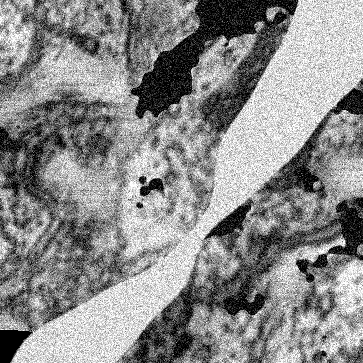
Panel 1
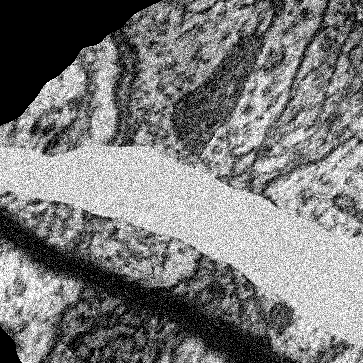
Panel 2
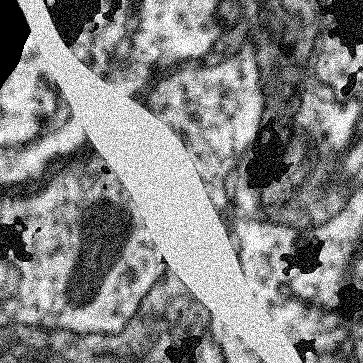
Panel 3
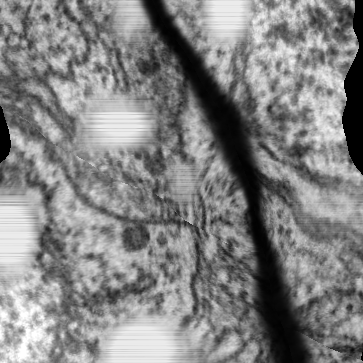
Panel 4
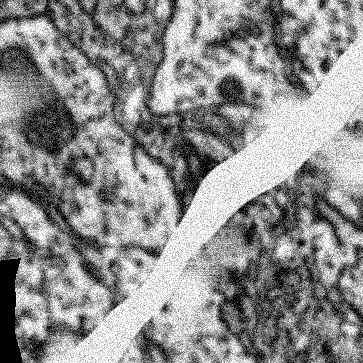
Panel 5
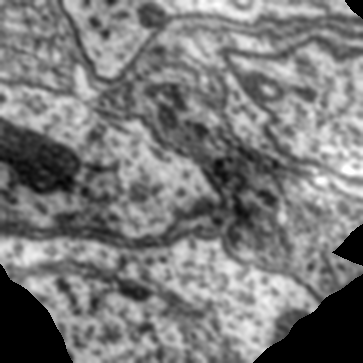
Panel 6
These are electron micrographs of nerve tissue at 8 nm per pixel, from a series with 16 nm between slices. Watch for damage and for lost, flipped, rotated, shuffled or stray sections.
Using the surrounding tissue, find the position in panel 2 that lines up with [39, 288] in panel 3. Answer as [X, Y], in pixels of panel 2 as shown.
[224, 18]

